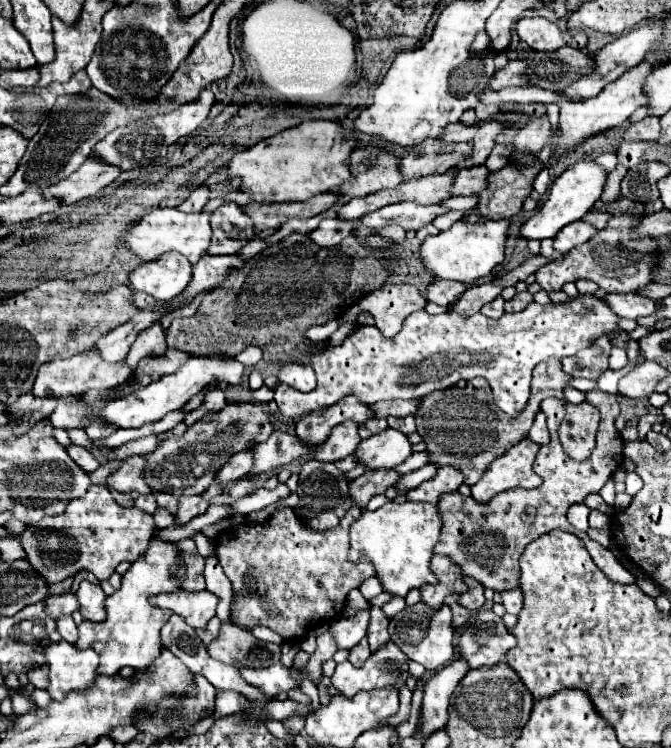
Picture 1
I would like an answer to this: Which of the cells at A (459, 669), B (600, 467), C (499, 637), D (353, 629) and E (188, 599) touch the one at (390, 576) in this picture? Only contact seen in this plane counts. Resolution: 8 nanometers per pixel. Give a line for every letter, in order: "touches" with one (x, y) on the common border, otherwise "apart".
A: apart
B: touches (441, 527)
C: apart
D: apart
E: apart

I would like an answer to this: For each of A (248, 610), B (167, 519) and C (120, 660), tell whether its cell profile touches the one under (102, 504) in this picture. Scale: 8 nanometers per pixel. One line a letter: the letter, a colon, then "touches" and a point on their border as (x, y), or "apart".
A: apart
B: touches (153, 521)
C: touches (143, 551)

